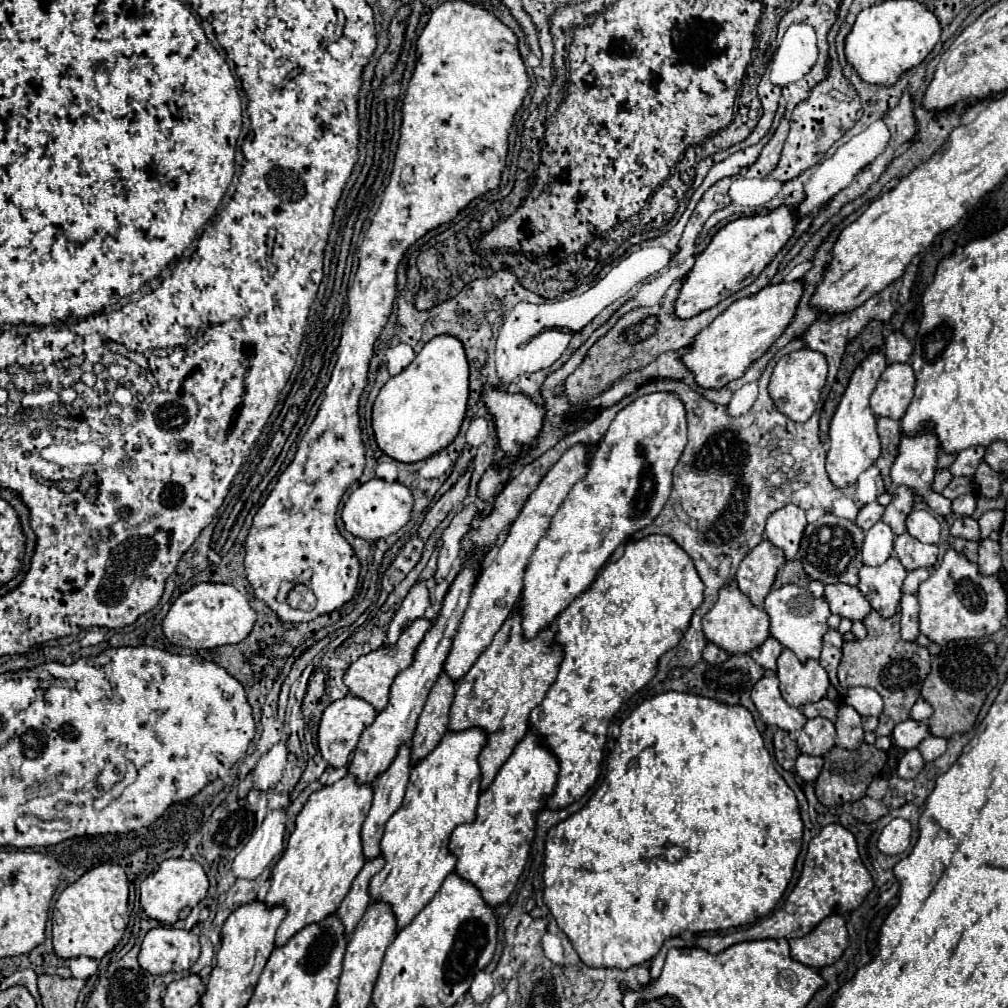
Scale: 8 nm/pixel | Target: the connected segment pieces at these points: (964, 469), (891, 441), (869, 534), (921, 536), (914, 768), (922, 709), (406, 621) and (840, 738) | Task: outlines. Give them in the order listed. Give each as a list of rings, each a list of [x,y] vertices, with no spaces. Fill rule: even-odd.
[[[978,445],[978,447],[968,447],[968,449],[960,451],[958,457],[956,457],[956,461],[954,461],[952,467],[950,467],[952,475],[954,475],[954,477],[962,477],[962,475],[972,477],[974,471],[976,471],[976,467],[978,467],[978,463],[980,463],[982,457],[984,457],[984,451],[986,451],[986,449],[984,449],[982,445]]]
[[[878,417],[878,435],[882,441],[882,453],[876,461],[876,467],[882,473],[886,493],[892,491],[892,479],[890,479],[890,467],[894,463],[896,451],[898,451],[898,439],[900,439],[900,423],[888,417]]]
[[[878,521],[872,529],[866,531],[862,543],[862,561],[866,565],[882,565],[892,553],[892,541],[894,541],[894,533],[890,525]]]
[[[910,511],[906,517],[906,531],[922,543],[938,543],[940,525],[928,511]]]
[[[910,749],[910,751],[904,753],[904,757],[898,763],[898,777],[914,779],[920,773],[922,767],[924,767],[924,759],[922,759],[920,751],[918,749]]]
[[[918,699],[916,705],[914,705],[912,711],[910,711],[910,717],[912,717],[914,721],[928,721],[930,715],[932,715],[932,707],[930,707],[924,699]]]
[[[416,583],[410,593],[406,595],[406,599],[402,601],[400,609],[396,611],[390,627],[388,627],[388,641],[386,645],[394,645],[398,641],[398,637],[402,635],[402,631],[412,625],[416,619],[424,617],[424,611],[430,607],[430,595],[428,595],[428,589],[426,589],[426,583]]]
[[[838,705],[838,719],[836,719],[836,745],[844,747],[844,749],[856,749],[862,739],[864,739],[864,731],[862,731],[862,721],[860,715],[856,713],[854,707],[850,705]]]

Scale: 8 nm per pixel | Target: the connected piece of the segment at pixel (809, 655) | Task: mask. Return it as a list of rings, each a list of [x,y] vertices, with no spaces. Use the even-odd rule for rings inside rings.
[[[782,585],[780,589],[772,589],[768,593],[764,609],[770,615],[770,635],[794,651],[800,661],[820,657],[822,635],[828,631],[826,619],[830,617],[828,601],[824,597],[814,597],[808,589],[798,585]]]

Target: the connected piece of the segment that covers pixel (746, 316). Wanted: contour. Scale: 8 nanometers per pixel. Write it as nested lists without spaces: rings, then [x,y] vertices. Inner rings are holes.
[[[778,283],[766,285],[752,297],[734,301],[722,315],[718,315],[706,329],[694,337],[692,345],[682,355],[682,363],[692,371],[696,383],[702,389],[722,389],[734,379],[740,379],[752,361],[762,357],[768,347],[790,325],[798,299],[802,295],[802,283]]]

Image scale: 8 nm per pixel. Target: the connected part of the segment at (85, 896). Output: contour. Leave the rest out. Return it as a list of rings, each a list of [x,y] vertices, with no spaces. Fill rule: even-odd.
[[[100,865],[84,873],[78,881],[68,885],[60,893],[54,905],[54,911],[58,913],[58,917],[52,923],[54,953],[62,959],[76,957],[102,959],[118,945],[118,941],[124,935],[128,922],[127,917],[124,917],[126,903],[128,903],[128,879],[120,865]],[[114,917],[123,919],[120,918],[120,922],[115,924]]]

